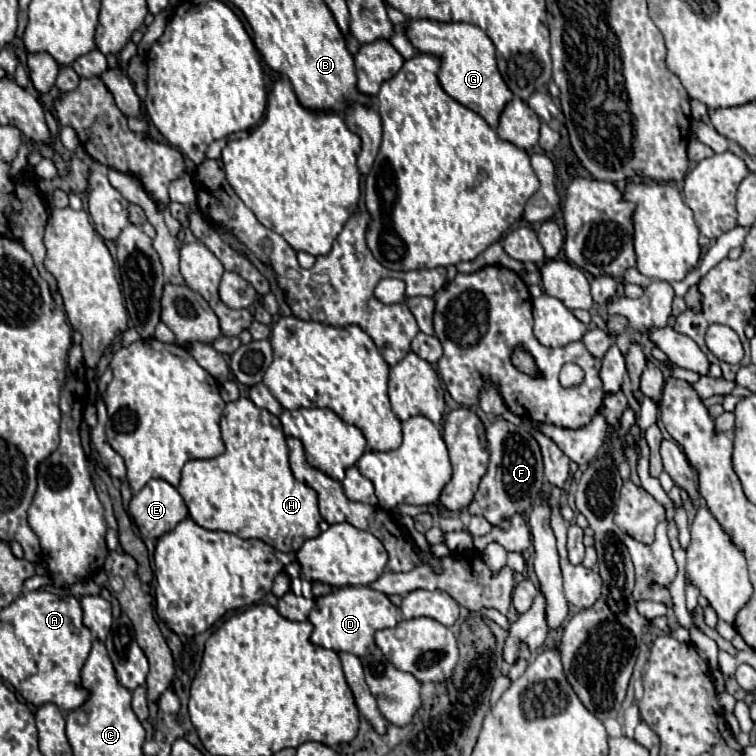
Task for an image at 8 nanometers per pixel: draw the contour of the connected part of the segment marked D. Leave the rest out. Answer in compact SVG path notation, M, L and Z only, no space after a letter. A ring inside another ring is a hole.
M348 586L332 590L320 596L310 610L308 620L314 624L312 642L322 648L332 648L336 652L350 652L358 658L368 656L376 650L374 632L382 628L394 628L400 620L400 610L388 600L386 594L372 590L370 586Z

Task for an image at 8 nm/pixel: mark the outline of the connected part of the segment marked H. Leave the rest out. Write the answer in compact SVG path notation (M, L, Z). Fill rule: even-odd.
M238 398L236 402L226 404L220 426L226 450L212 460L190 460L182 470L178 492L184 498L186 506L190 506L190 518L206 530L230 532L244 540L258 538L280 552L300 550L306 540L320 534L322 516L318 512L318 494L310 486L296 482L290 472L286 436L280 430L282 424L278 416L270 414L268 410L256 408L248 398Z

